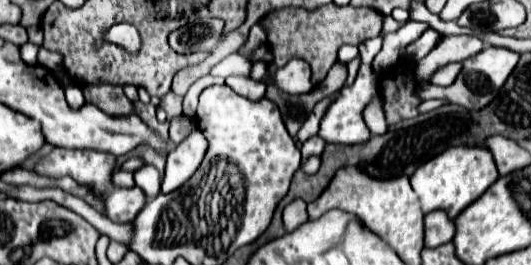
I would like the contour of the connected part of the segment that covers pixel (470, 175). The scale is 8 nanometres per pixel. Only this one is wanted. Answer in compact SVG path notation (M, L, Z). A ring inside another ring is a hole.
M483 145L475 147L449 147L443 151L443 155L437 155L435 159L429 159L411 175L411 187L419 195L423 213L443 209L451 219L455 219L467 205L471 205L477 197L481 197L489 185L493 185L499 179L495 161L491 151Z

